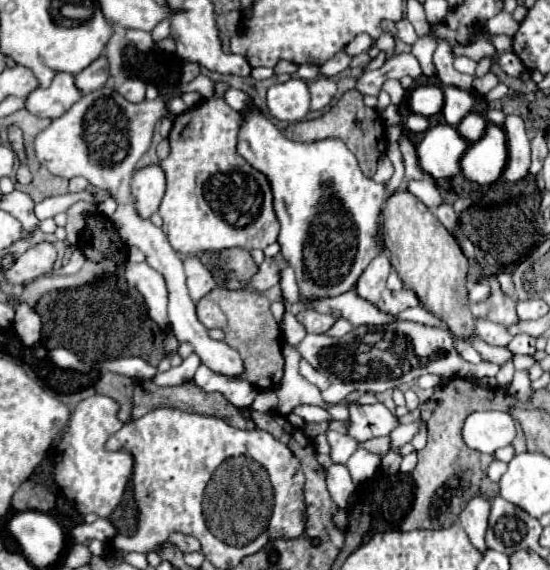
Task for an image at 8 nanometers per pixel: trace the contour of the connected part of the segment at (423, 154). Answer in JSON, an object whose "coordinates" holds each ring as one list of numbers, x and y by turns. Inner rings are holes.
{"coordinates":[[442,123,425,132,425,138,417,146,417,156,421,168,435,180,453,178,461,174,461,158,468,146,456,127]]}

